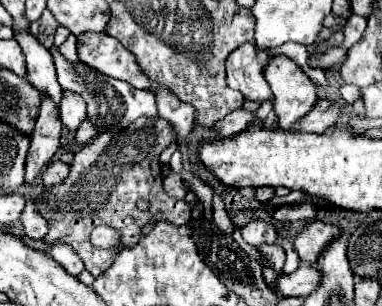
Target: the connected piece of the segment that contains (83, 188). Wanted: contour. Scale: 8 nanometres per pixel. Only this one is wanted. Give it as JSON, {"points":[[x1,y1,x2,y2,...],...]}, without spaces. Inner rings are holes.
{"points":[[162,118,146,120,144,124,138,122,138,126,132,126,132,130,122,130,122,134,104,132,86,142,74,154,70,176,34,200,36,210,48,222,48,234,44,236,44,242,48,246,54,246,56,242,72,246,84,262,86,270,96,278,110,266,114,258,114,254,98,250,90,244,90,232,100,222,118,228,126,246,134,246,134,242,142,238,142,228,146,224,186,224,190,220,190,206,184,200,170,198,162,190,164,172,158,156,170,142,174,142,174,132],[140,198,148,200,148,210,140,210,136,206]]}

